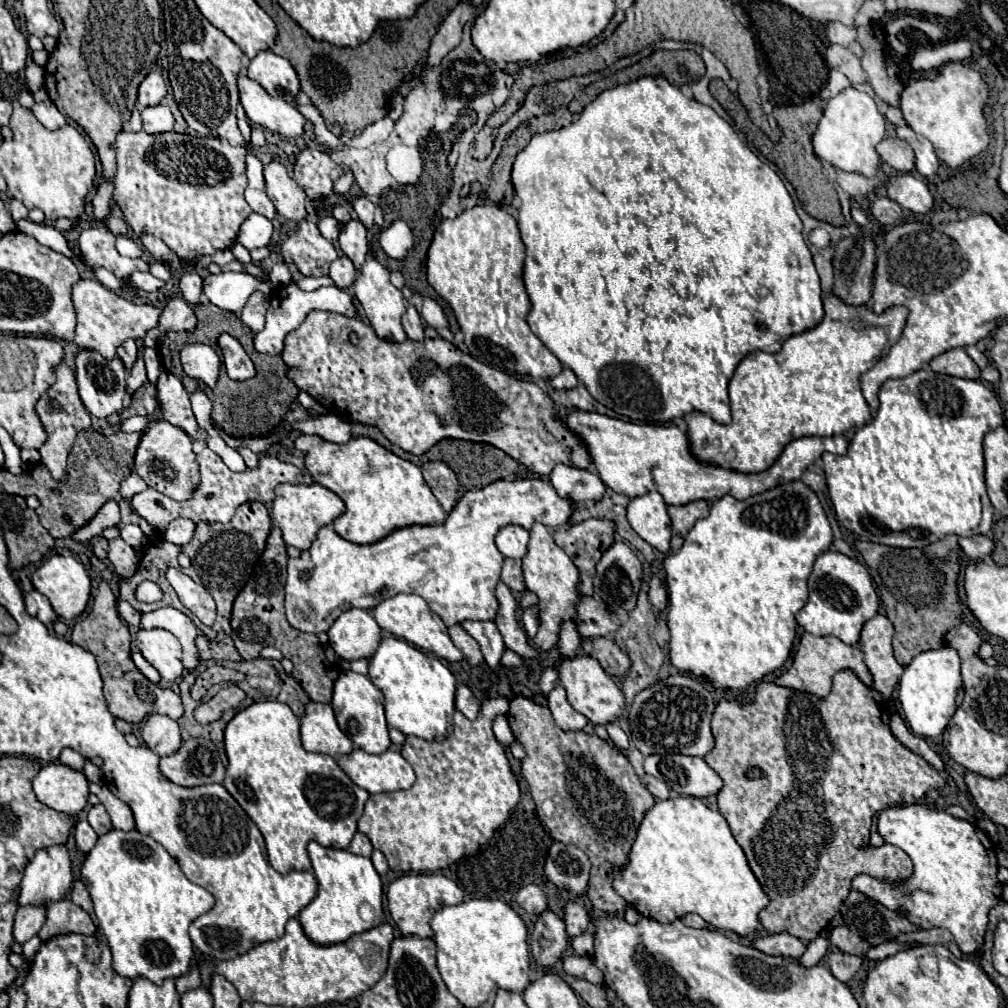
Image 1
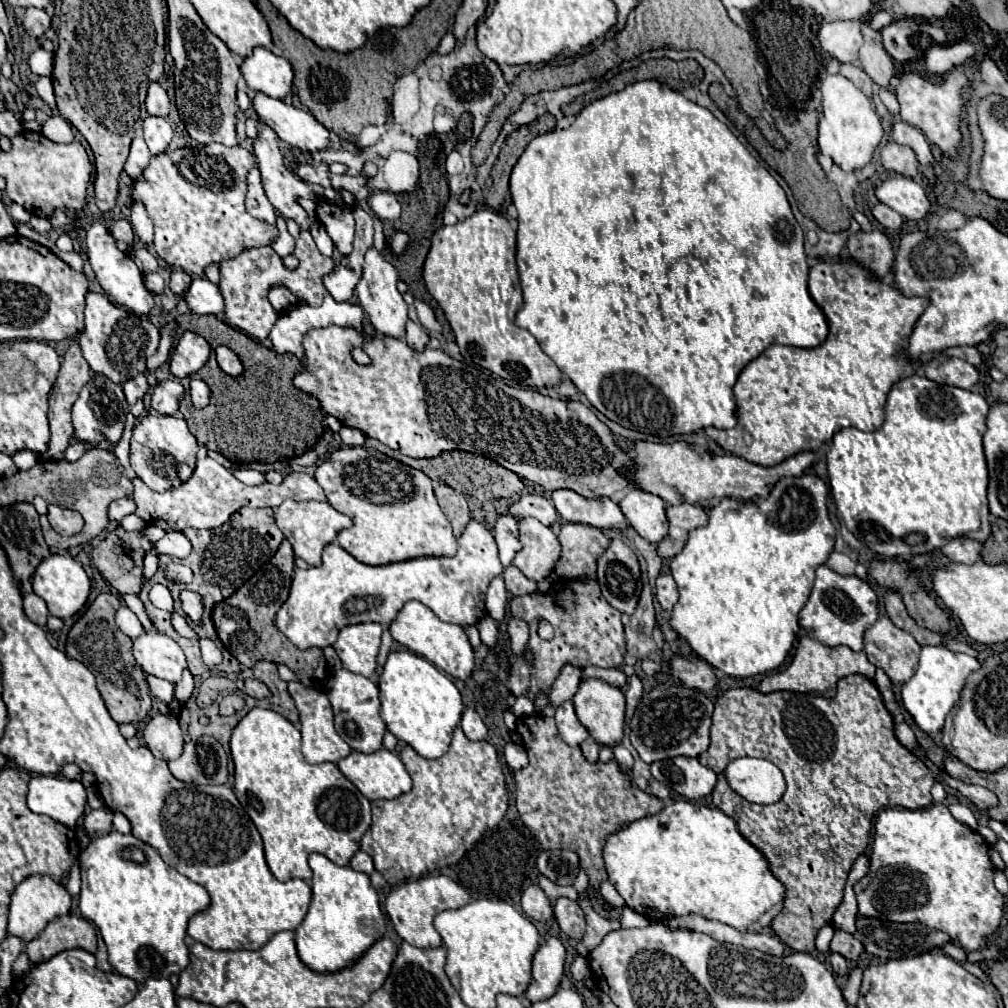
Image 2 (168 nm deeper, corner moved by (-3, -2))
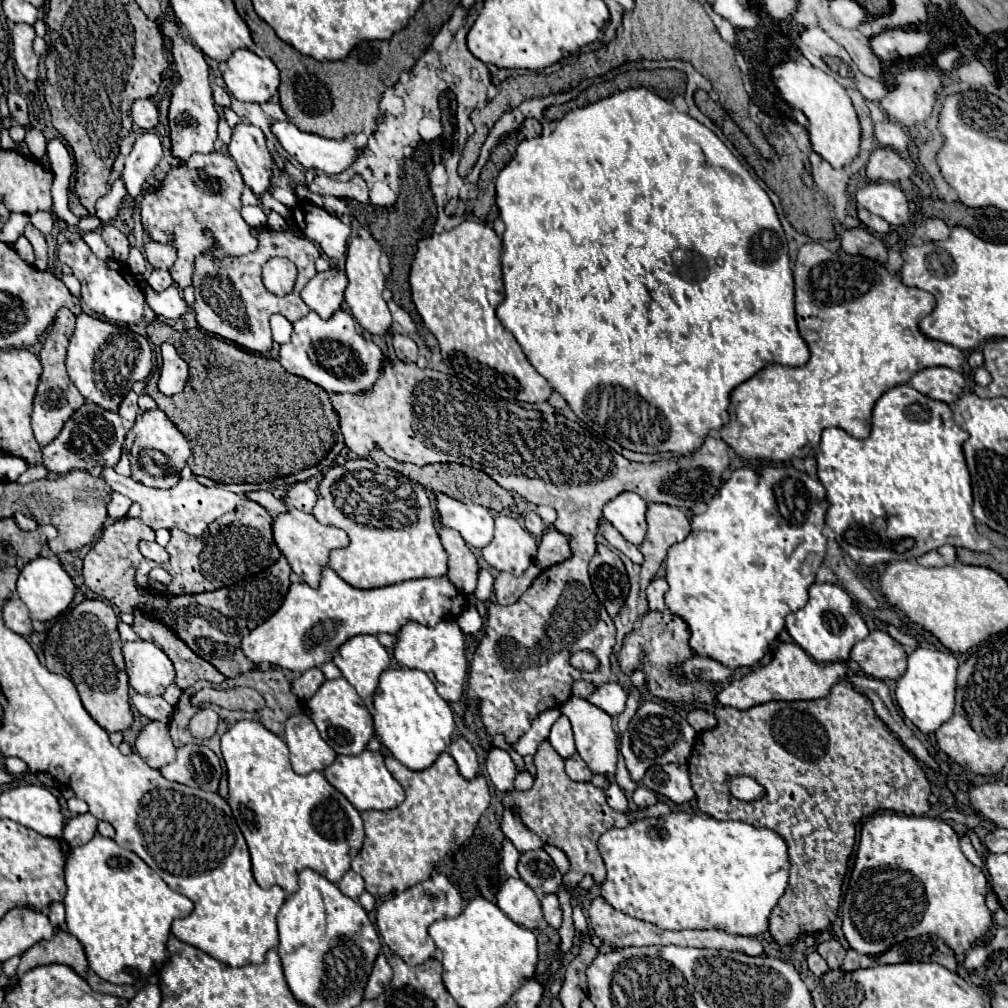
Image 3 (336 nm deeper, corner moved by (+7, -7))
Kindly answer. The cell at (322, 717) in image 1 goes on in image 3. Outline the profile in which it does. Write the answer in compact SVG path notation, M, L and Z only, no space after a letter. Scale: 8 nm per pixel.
M303 710L295 716L291 716L287 722L285 722L285 742L289 746L289 752L291 752L291 766L297 774L309 774L313 770L325 770L333 760L335 760L335 750L319 736L315 724L311 722L309 714Z

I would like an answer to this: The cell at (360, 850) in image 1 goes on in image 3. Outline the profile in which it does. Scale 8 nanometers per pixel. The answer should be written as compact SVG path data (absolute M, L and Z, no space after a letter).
M349 870L341 880L339 880L339 890L345 894L345 896L349 896L349 898L353 898L353 900L359 900L359 896L363 894L363 890L365 890L365 882L363 882L363 878L359 876L359 874L355 874L353 870Z

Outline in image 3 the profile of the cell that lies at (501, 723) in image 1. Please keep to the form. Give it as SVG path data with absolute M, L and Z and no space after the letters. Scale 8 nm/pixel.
M467 606L465 612L463 612L461 616L457 616L457 624L459 624L459 628L461 628L465 634L475 634L475 632L481 628L483 620L481 620L481 616L479 616L476 608Z

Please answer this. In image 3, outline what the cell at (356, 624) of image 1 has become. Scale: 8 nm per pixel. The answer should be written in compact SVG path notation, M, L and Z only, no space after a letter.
M369 634L349 638L337 650L333 662L361 698L377 692L379 676L391 666L387 650L375 636Z

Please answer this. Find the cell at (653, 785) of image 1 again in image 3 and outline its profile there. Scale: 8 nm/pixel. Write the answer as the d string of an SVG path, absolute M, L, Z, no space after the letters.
M639 786L639 788L633 792L631 800L633 800L633 804L635 804L637 808L649 808L649 806L653 806L653 804L657 802L657 794L655 794L653 790L645 788L645 786Z

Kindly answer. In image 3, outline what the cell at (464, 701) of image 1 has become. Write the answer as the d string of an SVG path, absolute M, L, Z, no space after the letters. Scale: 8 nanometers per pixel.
M455 738L451 742L451 746L447 748L449 754L453 756L453 760L459 766L459 772L465 780L473 780L479 774L479 764L477 764L477 756L473 746L465 740L465 738Z

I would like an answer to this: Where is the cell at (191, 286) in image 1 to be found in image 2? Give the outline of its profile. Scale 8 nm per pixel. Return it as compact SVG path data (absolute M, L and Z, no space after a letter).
M175 269L171 273L171 283L169 283L171 291L175 295L183 295L183 291L187 291L187 287L191 287L191 275L185 273L183 269Z

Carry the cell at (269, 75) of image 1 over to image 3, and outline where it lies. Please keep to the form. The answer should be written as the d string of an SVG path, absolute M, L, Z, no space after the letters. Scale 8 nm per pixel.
M239 48L223 70L227 92L241 102L267 102L279 88L279 70L269 58L259 58L247 48Z

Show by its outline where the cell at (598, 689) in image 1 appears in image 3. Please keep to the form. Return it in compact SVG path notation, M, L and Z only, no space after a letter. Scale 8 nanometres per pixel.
M571 696L563 706L561 706L561 714L565 714L571 724L573 724L573 734L575 734L575 744L577 744L577 752L579 756L587 762L587 766L591 768L591 772L601 774L605 778L611 778L615 774L615 766L617 766L617 734L613 730L613 720L609 714L605 714L603 710L599 710L597 706L589 704L583 698Z

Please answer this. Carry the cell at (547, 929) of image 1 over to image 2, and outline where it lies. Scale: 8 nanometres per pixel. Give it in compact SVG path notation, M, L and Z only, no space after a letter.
M549 937L543 941L533 957L533 979L527 989L529 1001L541 1001L551 997L565 971L565 947L559 937Z

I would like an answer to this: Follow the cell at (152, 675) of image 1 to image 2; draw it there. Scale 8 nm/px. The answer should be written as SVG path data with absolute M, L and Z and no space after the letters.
M147 675L147 683L149 683L151 693L153 693L159 701L167 703L169 707L177 707L177 705L179 705L179 701L177 701L175 695L173 695L173 685L171 685L171 683L167 683L167 681L163 681L163 679L155 677L155 675Z

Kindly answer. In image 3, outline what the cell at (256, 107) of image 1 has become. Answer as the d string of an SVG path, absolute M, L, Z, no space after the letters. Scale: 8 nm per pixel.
M275 122L273 134L279 138L281 146L303 164L303 168L323 170L325 174L341 174L345 172L365 146L357 146L349 138L341 140L327 140L317 134L307 134L295 128L291 122Z

